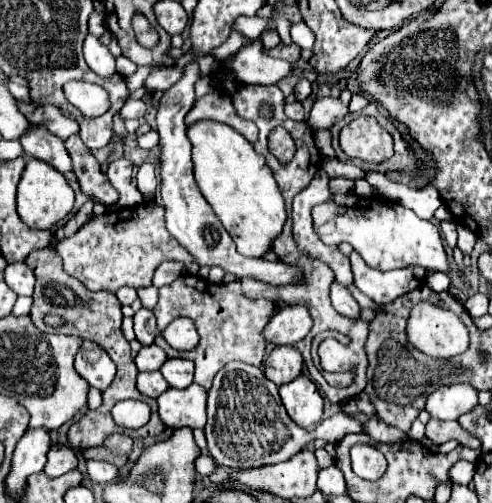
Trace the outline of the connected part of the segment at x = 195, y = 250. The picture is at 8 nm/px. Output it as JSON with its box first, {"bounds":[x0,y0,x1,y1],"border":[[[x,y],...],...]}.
{"bounds":[157,61,301,285],"border":[[[189,61],[183,67],[183,77],[165,91],[161,97],[161,105],[157,111],[157,131],[161,135],[159,141],[159,177],[161,177],[161,199],[165,207],[165,219],[167,219],[167,229],[171,235],[191,253],[193,261],[199,267],[213,267],[219,265],[227,273],[241,277],[255,277],[259,281],[271,283],[271,285],[285,285],[285,283],[295,283],[301,277],[301,271],[293,265],[283,265],[281,261],[263,261],[263,259],[251,259],[241,255],[235,249],[235,241],[231,235],[223,229],[219,217],[213,213],[211,205],[205,201],[205,197],[199,193],[195,179],[193,179],[193,163],[191,163],[191,143],[185,135],[187,125],[185,117],[193,109],[195,101],[195,81],[201,77],[199,63]]]}

